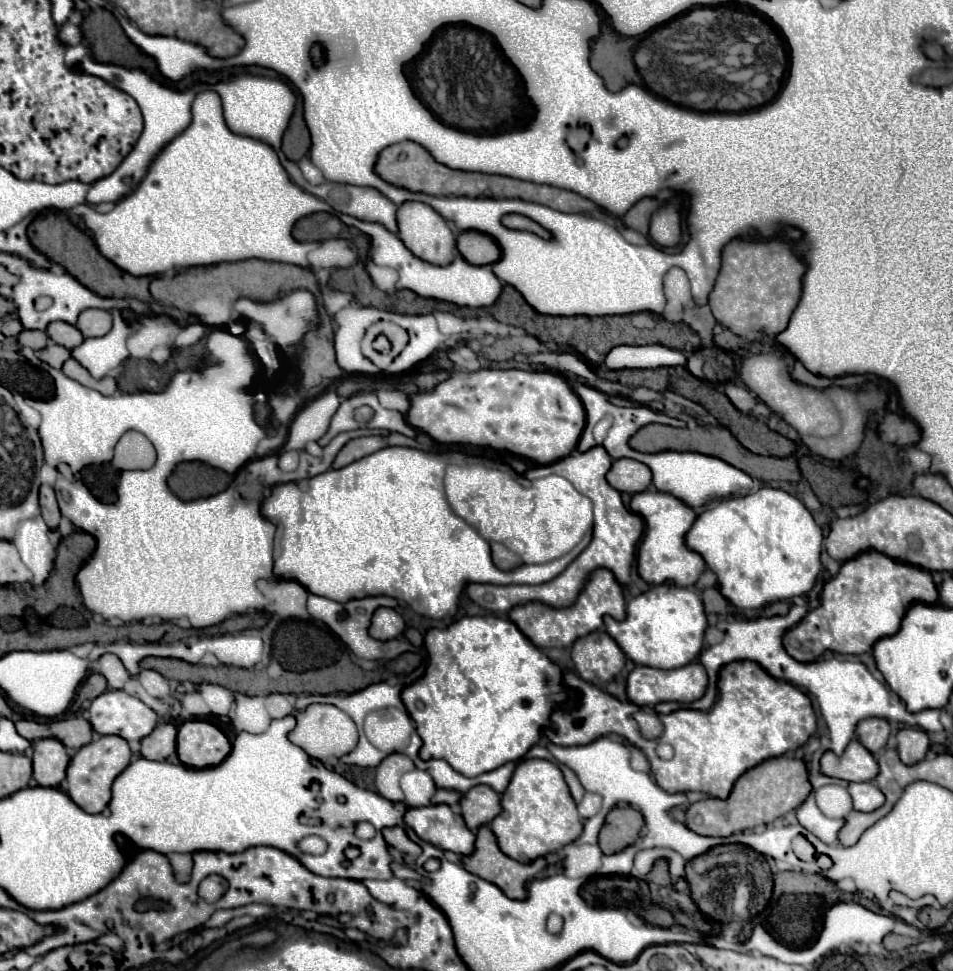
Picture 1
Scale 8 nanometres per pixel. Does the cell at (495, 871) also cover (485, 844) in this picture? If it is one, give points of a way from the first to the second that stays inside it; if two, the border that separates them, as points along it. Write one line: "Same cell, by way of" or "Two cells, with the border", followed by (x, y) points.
Same cell, by way of (486, 859)

